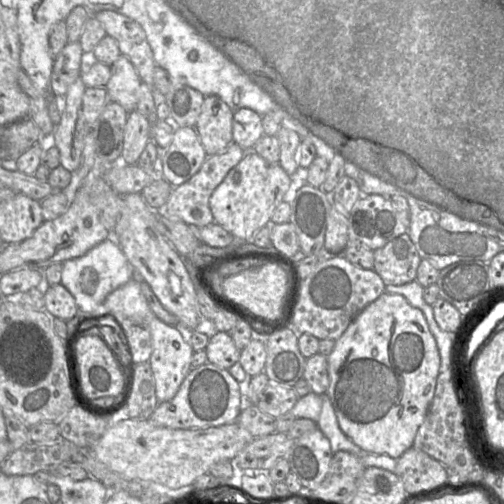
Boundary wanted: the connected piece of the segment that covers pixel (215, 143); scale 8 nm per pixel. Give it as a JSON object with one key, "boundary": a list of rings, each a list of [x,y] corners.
{"boundary":[[[205,97],[194,128],[207,156],[220,153],[233,143],[233,116],[234,112],[220,97]]]}

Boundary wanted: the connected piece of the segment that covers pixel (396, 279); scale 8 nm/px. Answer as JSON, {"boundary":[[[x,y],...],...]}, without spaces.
{"boundary":[[[408,233],[374,251],[374,271],[386,286],[400,286],[416,280],[421,261]]]}

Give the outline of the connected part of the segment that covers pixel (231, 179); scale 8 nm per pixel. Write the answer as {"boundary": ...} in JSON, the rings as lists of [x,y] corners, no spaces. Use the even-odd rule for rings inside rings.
{"boundary":[[[246,151],[210,197],[209,206],[214,223],[222,226],[236,239],[250,241],[259,229],[270,226],[277,206],[288,200],[291,183],[291,176],[280,164],[271,164],[257,153]]]}

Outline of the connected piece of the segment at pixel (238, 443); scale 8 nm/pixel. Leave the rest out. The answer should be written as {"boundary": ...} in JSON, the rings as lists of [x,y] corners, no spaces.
{"boundary":[[[126,418],[108,427],[92,450],[99,461],[125,479],[150,480],[176,489],[191,485],[212,465],[232,460],[253,439],[253,435],[237,421],[208,428],[175,429],[156,425],[150,418]]]}

